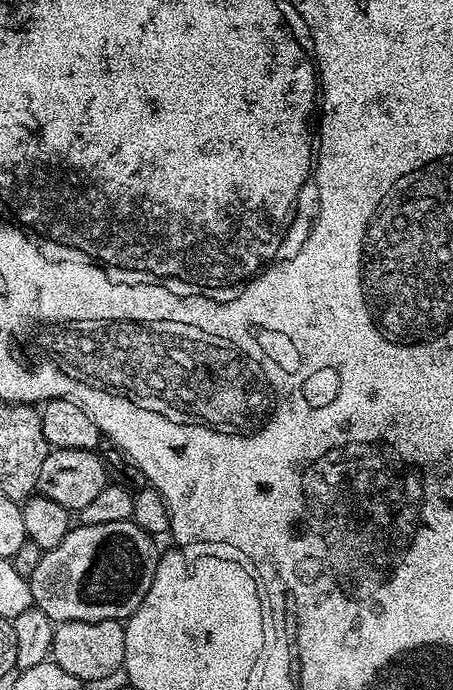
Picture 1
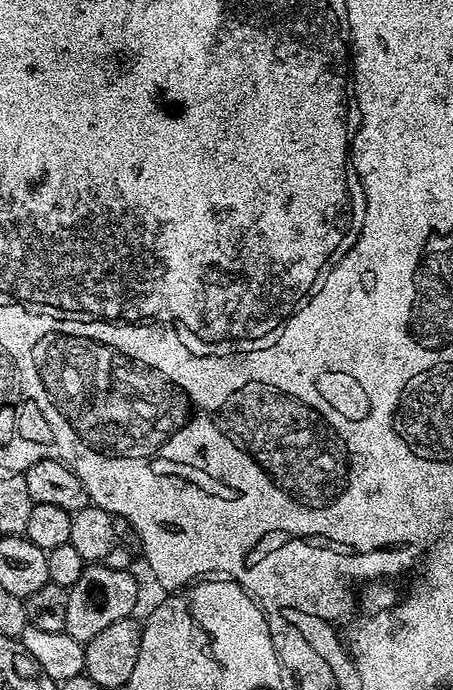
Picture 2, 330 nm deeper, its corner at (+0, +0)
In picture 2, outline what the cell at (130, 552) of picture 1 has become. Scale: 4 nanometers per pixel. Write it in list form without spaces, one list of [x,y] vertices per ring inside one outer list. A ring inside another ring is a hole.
[[[103,562],[89,563],[82,570],[78,582],[68,589],[66,620],[63,631],[70,638],[87,642],[94,634],[102,634],[113,622],[129,619],[140,600],[140,588],[131,571],[108,569]]]

